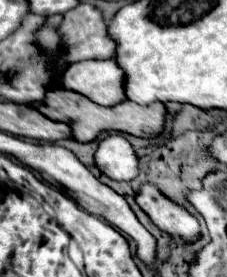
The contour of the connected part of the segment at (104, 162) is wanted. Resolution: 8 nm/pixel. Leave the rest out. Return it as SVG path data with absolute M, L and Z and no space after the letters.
M108 135L94 151L94 167L114 181L130 181L138 175L138 157L124 135Z

